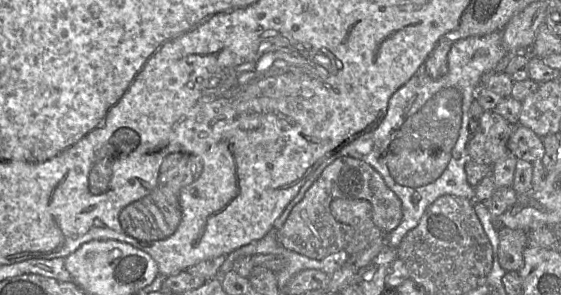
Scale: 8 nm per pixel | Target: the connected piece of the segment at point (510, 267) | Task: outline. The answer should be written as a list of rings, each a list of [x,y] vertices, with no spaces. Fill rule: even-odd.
[[[503,227],[498,231],[498,260],[505,271],[519,271],[524,264],[523,251],[528,246],[527,231]]]

